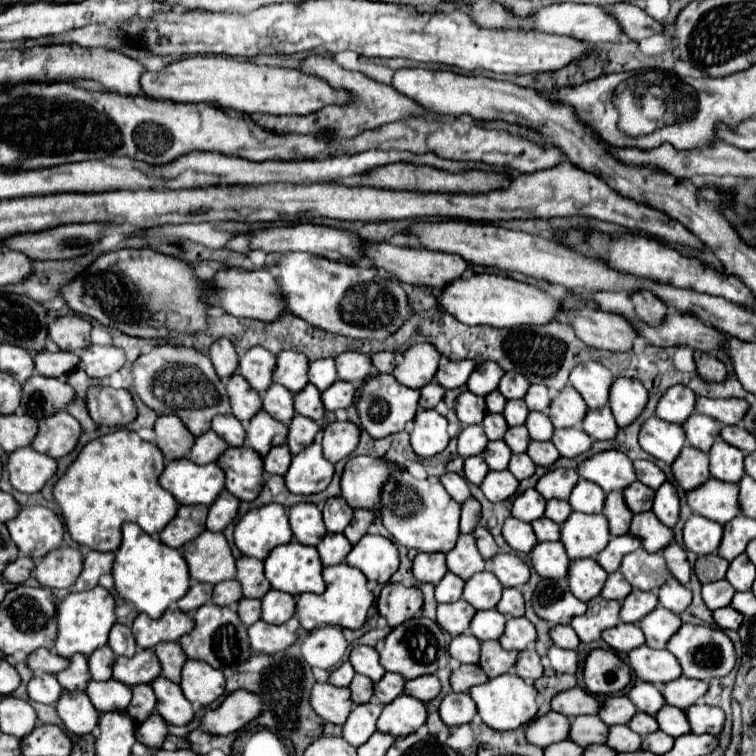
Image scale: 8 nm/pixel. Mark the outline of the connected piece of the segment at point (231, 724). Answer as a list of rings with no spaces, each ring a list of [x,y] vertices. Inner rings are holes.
[[[233,691],[217,709],[205,711],[201,729],[211,735],[229,735],[261,713],[261,699],[249,691]]]

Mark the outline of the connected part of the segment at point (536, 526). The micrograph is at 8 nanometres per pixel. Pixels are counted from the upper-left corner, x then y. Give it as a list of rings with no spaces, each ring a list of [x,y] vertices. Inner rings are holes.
[[[541,517],[539,521],[531,521],[531,527],[539,541],[557,541],[559,539],[559,525],[553,523],[551,519]]]

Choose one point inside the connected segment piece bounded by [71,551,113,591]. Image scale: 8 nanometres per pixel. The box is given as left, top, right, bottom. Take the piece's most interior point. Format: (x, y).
(96, 563)

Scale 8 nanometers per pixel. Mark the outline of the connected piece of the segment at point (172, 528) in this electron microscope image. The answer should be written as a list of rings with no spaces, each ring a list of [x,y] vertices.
[[[187,505],[179,507],[177,515],[167,523],[167,527],[159,533],[159,539],[179,549],[187,541],[195,539],[201,531],[205,531],[205,519],[207,519],[207,505]]]

